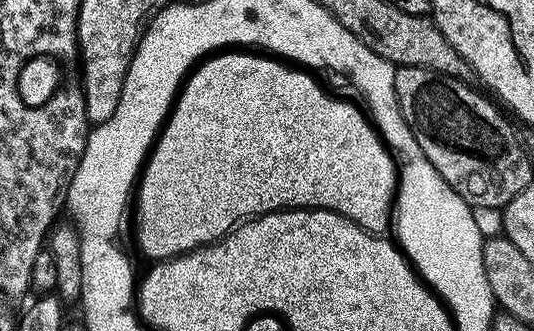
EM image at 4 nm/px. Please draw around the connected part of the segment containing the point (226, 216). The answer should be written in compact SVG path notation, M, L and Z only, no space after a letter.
M245 55L240 58L240 71L220 71L220 73L226 73L224 77L228 77L228 81L208 81L208 95L202 95L202 87L200 87L198 91L192 91L190 101L181 100L179 105L174 106L170 122L156 142L157 145L164 145L166 163L162 167L156 167L156 171L149 171L142 193L141 240L144 249L141 256L143 258L147 257L150 263L171 261L184 256L185 253L194 253L198 249L205 249L207 245L215 245L232 230L251 219L292 209L327 209L330 213L339 213L341 217L346 217L364 232L377 235L385 234L384 231L389 225L391 228L392 210L396 205L400 173L396 168L391 150L384 144L361 108L358 110L356 106L349 105L346 101L337 101L336 98L329 97L318 86L318 81L314 78L317 76L266 55Z

